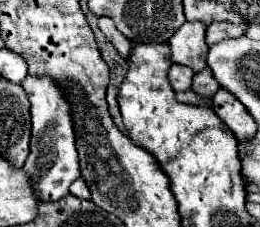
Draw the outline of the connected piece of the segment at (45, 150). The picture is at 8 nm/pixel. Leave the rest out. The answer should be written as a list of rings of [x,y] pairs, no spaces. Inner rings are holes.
[[[26,76],[22,88],[30,100],[30,116],[32,116],[32,140],[30,140],[30,154],[24,162],[24,172],[34,188],[38,200],[42,202],[56,202],[68,196],[70,184],[80,176],[80,164],[74,144],[74,128],[70,118],[68,102],[62,98],[60,88],[44,76]]]

